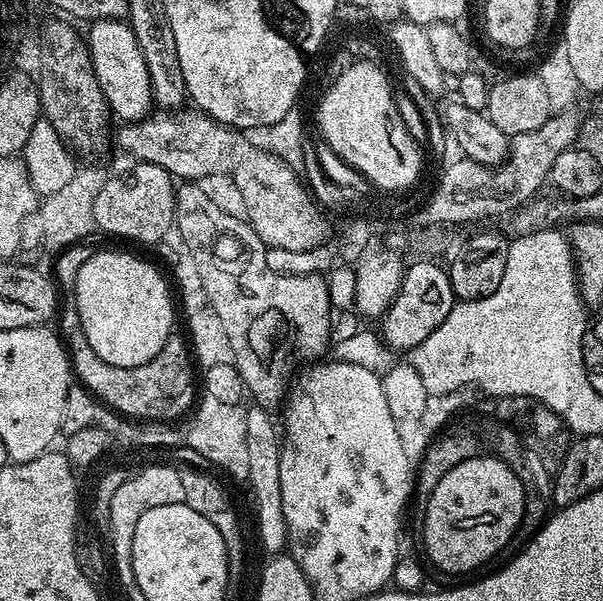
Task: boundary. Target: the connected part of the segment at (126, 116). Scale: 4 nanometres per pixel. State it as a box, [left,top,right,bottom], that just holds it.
[85,19,153,124]

